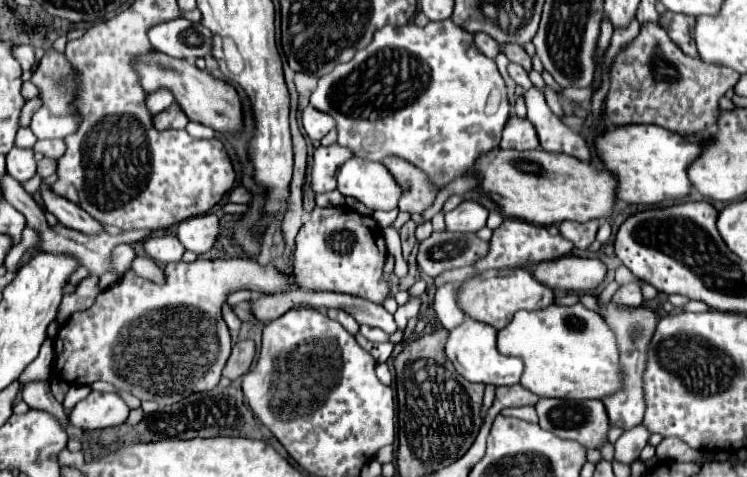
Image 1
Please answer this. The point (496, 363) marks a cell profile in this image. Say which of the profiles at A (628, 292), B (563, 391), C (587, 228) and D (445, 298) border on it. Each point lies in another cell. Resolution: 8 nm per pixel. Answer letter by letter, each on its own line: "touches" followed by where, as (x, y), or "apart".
A: apart
B: touches (510, 355)
C: apart
D: touches (456, 325)

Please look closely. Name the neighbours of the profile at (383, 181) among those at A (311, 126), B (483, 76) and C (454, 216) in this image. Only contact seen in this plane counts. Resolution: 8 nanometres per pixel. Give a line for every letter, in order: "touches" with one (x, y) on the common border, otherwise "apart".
A: apart
B: touches (366, 159)
C: apart

